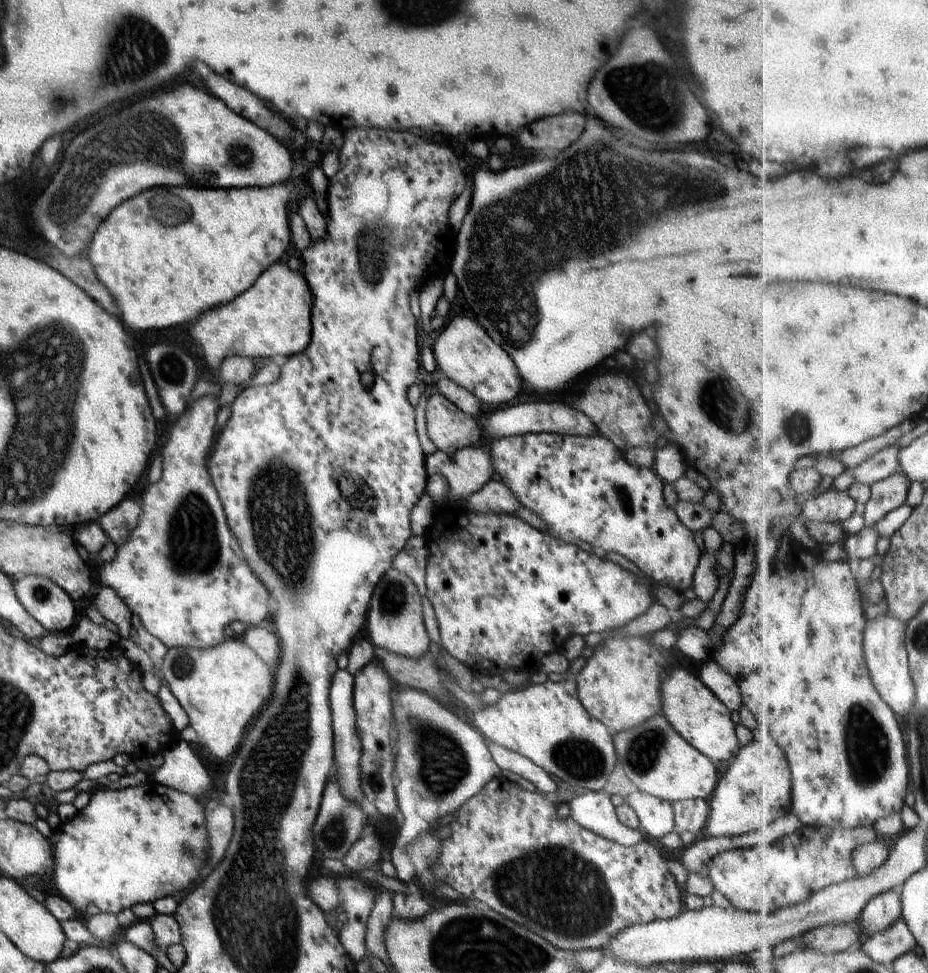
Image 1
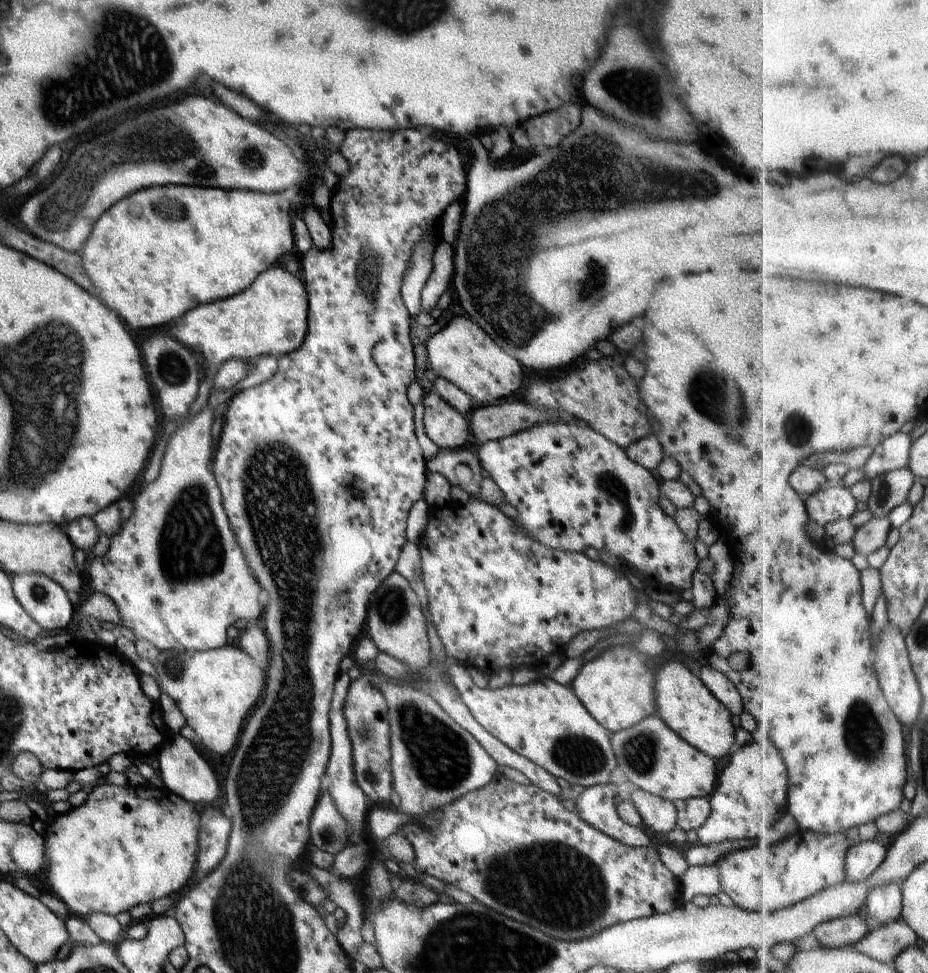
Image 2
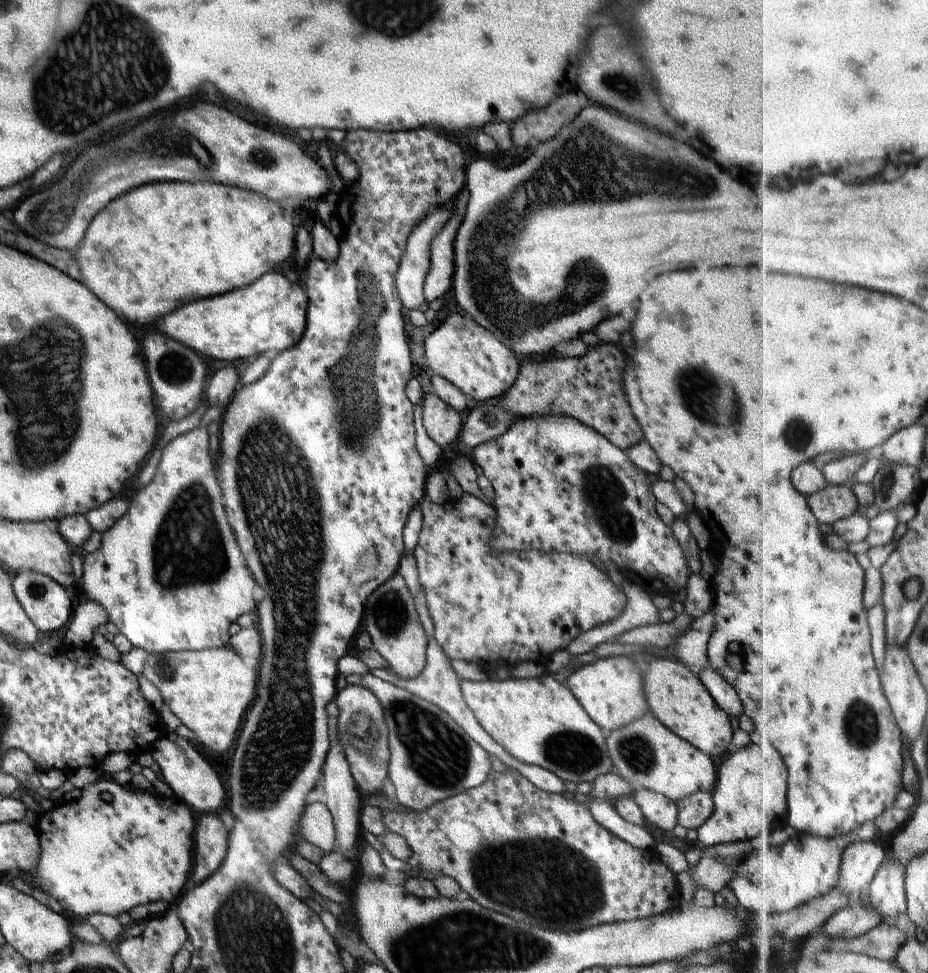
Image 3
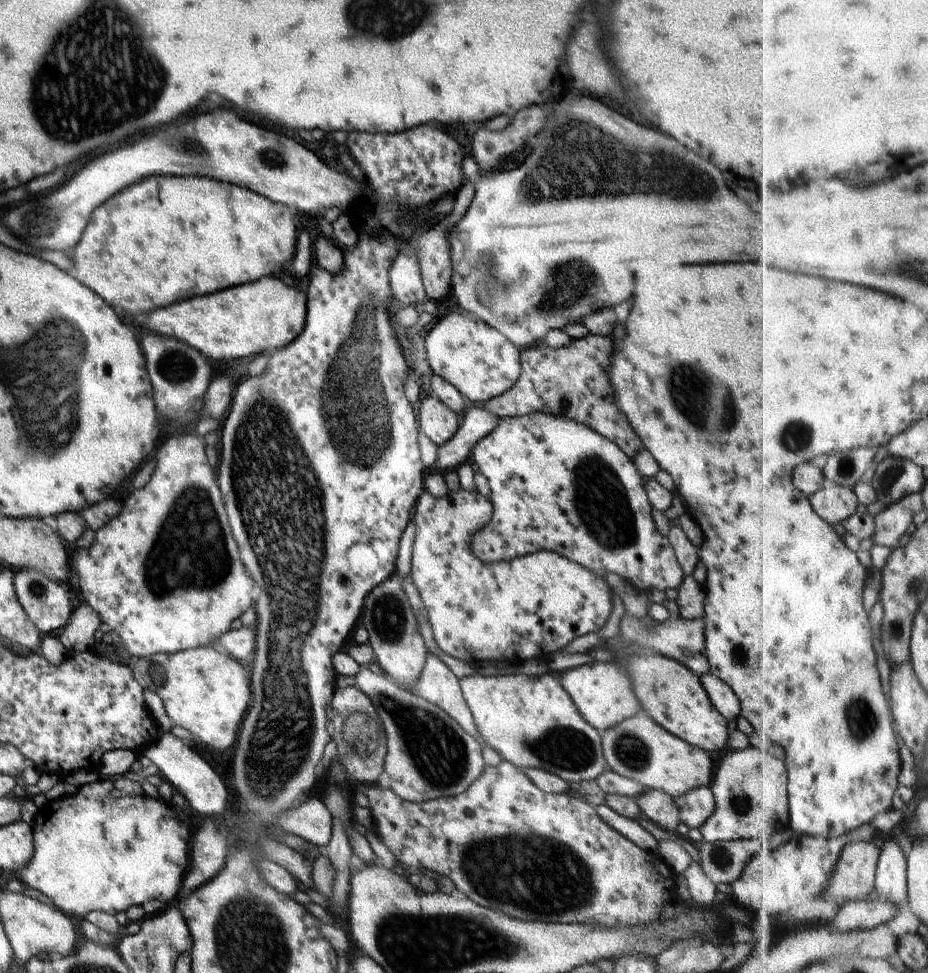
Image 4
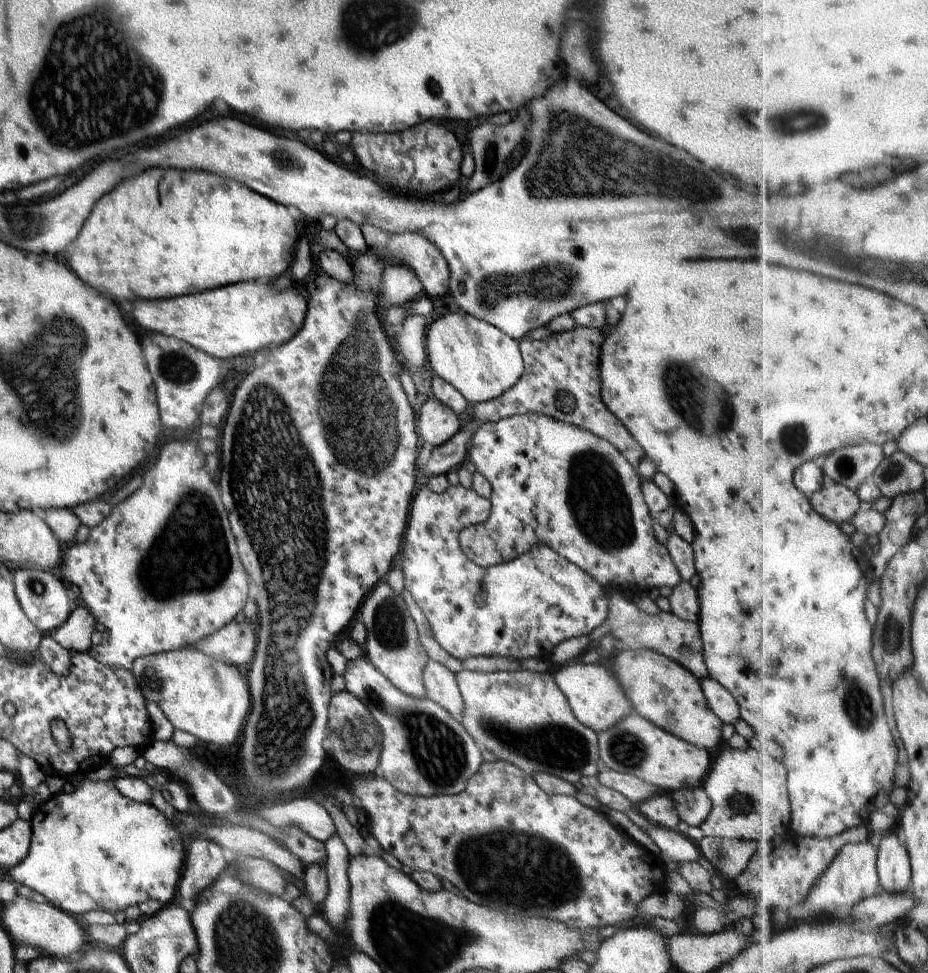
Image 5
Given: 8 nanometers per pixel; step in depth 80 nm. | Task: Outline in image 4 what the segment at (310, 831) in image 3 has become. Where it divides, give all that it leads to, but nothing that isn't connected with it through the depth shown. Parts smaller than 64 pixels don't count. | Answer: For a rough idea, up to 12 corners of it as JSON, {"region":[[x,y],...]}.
{"region":[[318,798],[281,812],[281,832],[324,850],[332,817]]}

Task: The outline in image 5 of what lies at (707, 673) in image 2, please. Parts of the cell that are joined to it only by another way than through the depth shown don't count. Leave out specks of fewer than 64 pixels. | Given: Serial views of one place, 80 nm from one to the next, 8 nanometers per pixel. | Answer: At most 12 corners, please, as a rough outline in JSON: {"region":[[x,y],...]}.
{"region":[[710,676],[701,679],[709,708],[728,732],[742,728],[732,693]]}

